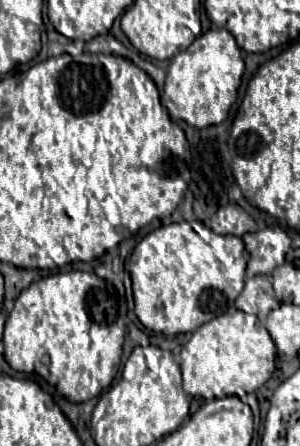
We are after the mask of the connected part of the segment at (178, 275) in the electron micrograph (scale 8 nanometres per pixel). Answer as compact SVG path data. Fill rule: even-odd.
M189 222L162 226L150 232L129 257L128 270L136 302L134 312L149 331L166 336L194 332L200 324L224 314L228 302L234 306L236 296L244 288L248 256L244 254L243 240L238 236L214 234L202 222L196 226L196 231ZM212 250L216 256L212 256ZM236 252L244 256L236 256ZM220 260L226 260L226 264Z

